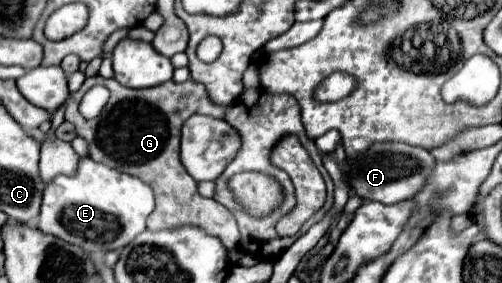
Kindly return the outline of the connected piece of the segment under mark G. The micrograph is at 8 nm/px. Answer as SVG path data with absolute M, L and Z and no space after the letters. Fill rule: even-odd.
M92 76L86 78L82 88L70 94L66 102L66 120L72 122L76 126L76 134L86 140L90 158L124 174L136 176L154 190L156 208L148 218L150 230L194 224L204 228L208 234L218 236L228 250L234 250L240 238L234 214L230 214L230 210L226 210L226 206L218 204L216 200L202 198L196 190L196 180L180 162L180 128L182 122L194 114L224 118L224 106L212 104L208 100L206 88L194 80L186 80L182 84L170 80L154 88L132 90L118 84L114 78L106 80L102 76ZM92 84L104 84L110 90L110 100L98 118L86 120L78 112L78 104Z

